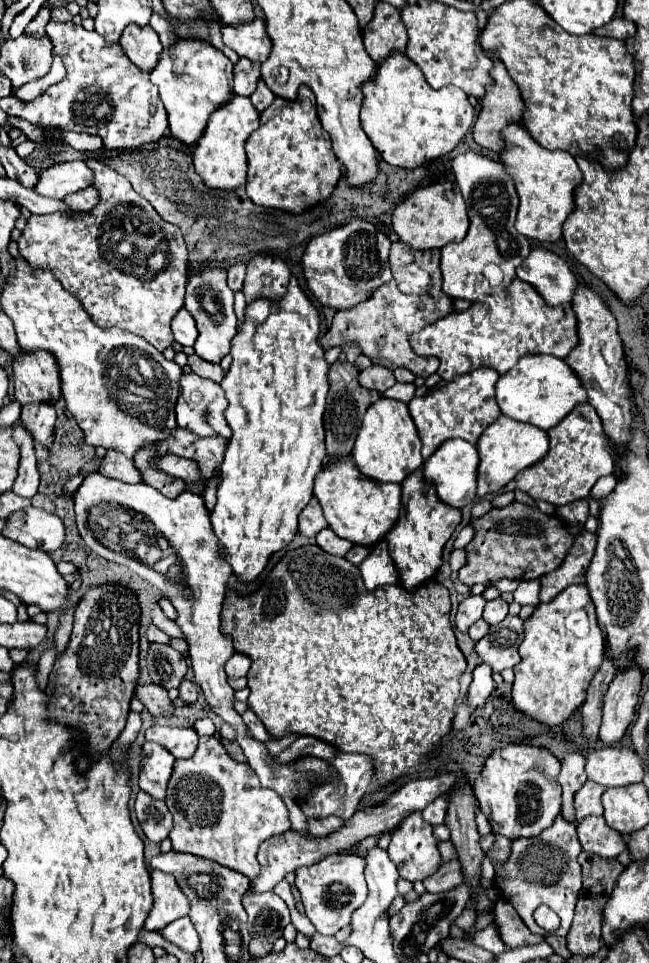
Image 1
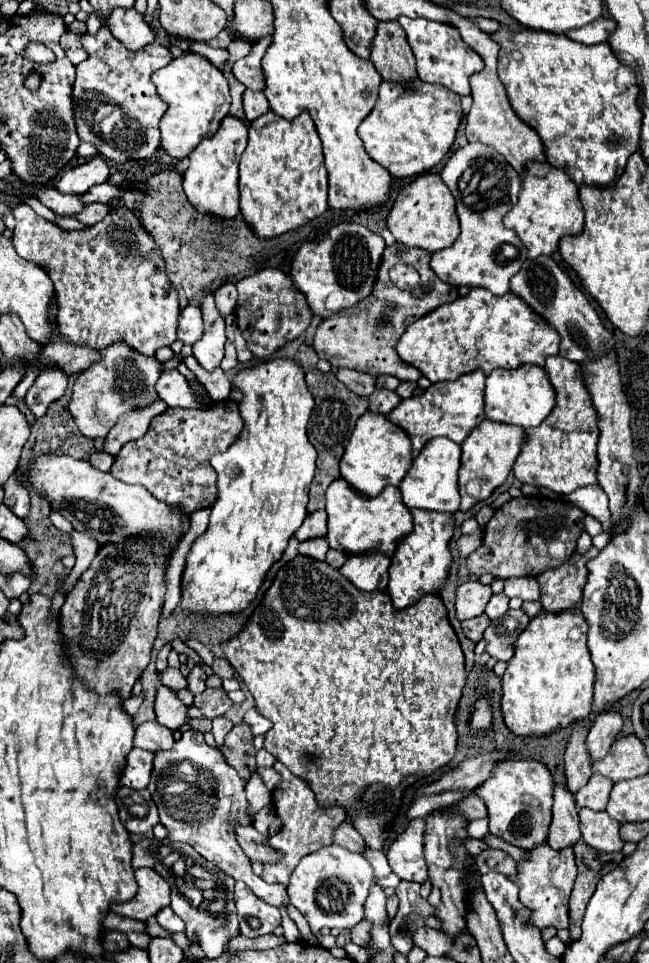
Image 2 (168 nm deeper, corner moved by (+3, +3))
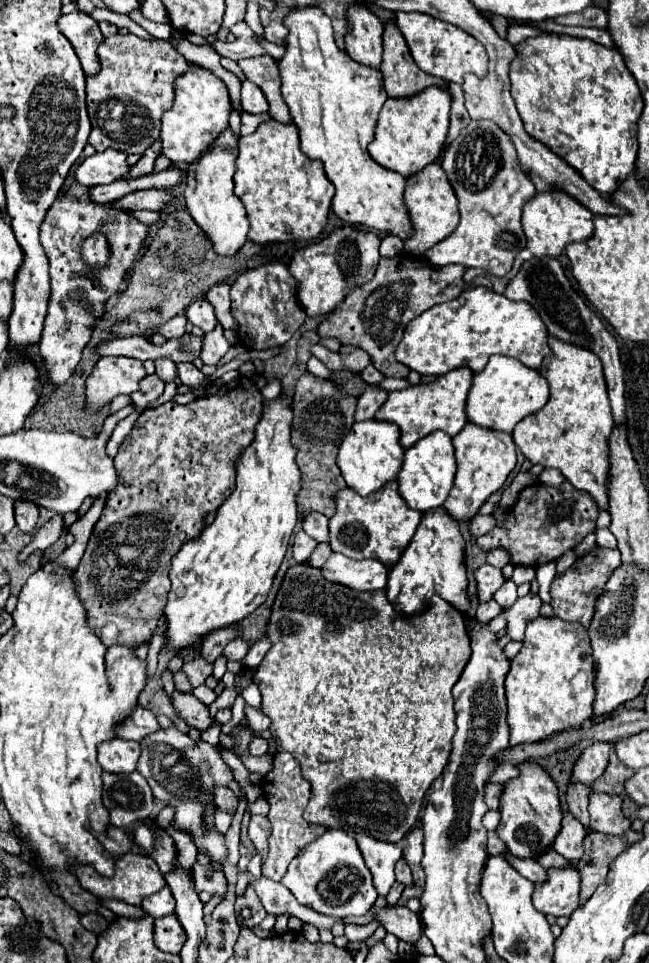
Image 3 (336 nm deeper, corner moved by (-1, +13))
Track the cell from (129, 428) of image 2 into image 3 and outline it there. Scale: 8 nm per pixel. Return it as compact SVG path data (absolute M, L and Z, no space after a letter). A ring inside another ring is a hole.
M155 374L153 376L147 376L143 378L143 382L139 382L139 390L131 394L131 406L135 408L135 412L143 412L151 402L155 402L165 390L165 382L161 378L157 378Z

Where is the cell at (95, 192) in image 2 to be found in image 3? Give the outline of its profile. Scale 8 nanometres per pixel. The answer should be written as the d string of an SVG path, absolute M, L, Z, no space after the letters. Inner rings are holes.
M155 142L155 144L141 156L141 160L139 160L135 166L129 168L127 178L131 178L131 176L145 176L145 174L151 174L151 172L153 172L153 164L155 164L155 160L157 160L159 154L161 154L161 142Z

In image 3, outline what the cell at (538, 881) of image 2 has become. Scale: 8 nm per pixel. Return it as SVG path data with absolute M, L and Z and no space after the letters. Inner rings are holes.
M575 866L549 868L547 880L535 884L533 904L543 914L570 917L579 906L579 874Z

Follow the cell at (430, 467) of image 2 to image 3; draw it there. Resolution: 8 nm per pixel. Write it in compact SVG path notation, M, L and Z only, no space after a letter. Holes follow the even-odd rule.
M433 432L431 436L419 440L415 446L411 446L405 452L405 462L397 476L399 494L411 508L419 512L439 508L443 506L443 502L447 500L453 488L455 472L457 472L457 464L455 464L455 454L453 454L453 438L443 432Z

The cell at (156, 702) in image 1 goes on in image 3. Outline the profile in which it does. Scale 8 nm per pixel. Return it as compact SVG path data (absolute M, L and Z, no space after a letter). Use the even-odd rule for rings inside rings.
M175 690L171 696L171 706L175 708L177 716L181 720L185 720L189 726L193 726L201 732L211 726L209 708L203 702L199 702L193 694L185 694L185 692Z

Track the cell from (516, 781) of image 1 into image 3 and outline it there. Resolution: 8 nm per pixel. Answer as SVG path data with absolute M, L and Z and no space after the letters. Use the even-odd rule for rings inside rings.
M523 762L517 768L519 776L503 784L503 794L499 798L501 822L497 826L497 834L507 844L507 850L511 854L521 858L535 858L553 844L557 832L561 830L559 792L549 772L543 770L539 764Z

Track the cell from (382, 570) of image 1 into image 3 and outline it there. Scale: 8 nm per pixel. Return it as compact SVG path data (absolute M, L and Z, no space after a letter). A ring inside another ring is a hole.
M333 554L323 566L323 574L327 580L355 590L381 590L387 586L387 566L377 558L351 560L343 554Z

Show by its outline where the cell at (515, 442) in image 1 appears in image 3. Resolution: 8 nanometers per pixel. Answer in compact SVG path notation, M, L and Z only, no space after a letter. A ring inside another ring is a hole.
M469 422L453 438L453 446L455 446L455 458L457 458L457 476L455 476L455 488L451 490L443 508L455 520L471 520L477 514L479 506L505 484L507 476L515 468L515 462L517 462L515 442L513 442L513 436L507 432L483 428Z

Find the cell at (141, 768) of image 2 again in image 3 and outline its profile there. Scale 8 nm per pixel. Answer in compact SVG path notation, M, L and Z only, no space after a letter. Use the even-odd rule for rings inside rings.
M113 738L111 742L103 742L97 752L99 764L105 772L129 774L137 770L137 762L141 758L141 744L135 740Z

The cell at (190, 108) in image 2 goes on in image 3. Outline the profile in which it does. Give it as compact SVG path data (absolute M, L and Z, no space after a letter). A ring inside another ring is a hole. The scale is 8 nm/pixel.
M189 66L187 72L177 76L173 86L175 86L175 102L161 118L163 122L161 154L167 156L173 164L181 162L189 164L195 158L199 158L199 154L207 150L209 144L229 126L231 98L223 80L217 78L211 70L201 66Z

